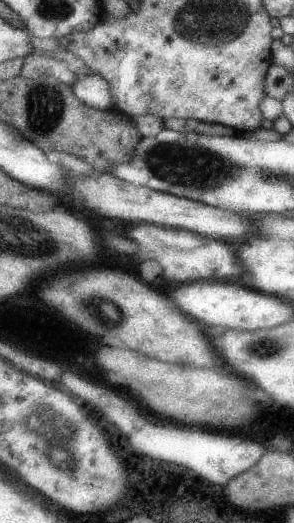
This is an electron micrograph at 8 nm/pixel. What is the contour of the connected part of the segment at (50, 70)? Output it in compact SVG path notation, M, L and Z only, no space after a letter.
M39 51L25 58L21 76L23 79L38 79L42 76L50 76L58 78L68 85L78 82L78 75L68 68L65 61L57 60L50 57L50 54L42 54Z

